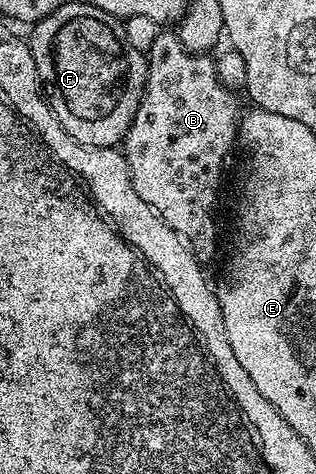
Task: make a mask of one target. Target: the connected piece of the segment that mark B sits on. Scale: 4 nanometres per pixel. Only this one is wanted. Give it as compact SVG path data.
M161 31L148 58L148 78L138 111L122 142L134 191L190 246L201 262L216 253L216 200L224 160L237 144L242 108L220 82L211 56L188 53L179 36Z

